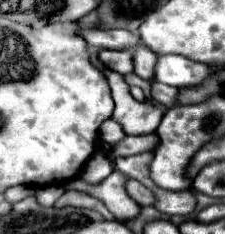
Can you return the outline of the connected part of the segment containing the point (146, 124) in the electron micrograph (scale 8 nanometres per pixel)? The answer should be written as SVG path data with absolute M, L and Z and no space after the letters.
M93 50L93 64L107 76L109 86L111 86L111 94L115 100L115 112L113 112L113 120L119 122L123 126L123 132L126 135L143 135L149 132L155 132L161 118L163 118L163 110L151 102L137 102L131 92L127 82L123 80L121 74L109 70L105 64L101 64L101 60L97 60L97 52Z

